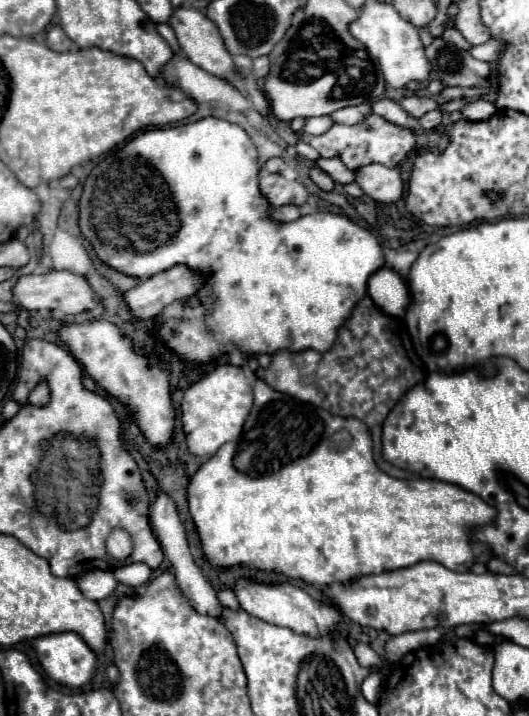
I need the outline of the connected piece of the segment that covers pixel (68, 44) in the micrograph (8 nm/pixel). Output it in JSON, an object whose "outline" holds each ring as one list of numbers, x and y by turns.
{"outline":[[52,26,46,34,46,46,50,46,54,52,68,52,74,48,72,40,64,34,60,26]]}

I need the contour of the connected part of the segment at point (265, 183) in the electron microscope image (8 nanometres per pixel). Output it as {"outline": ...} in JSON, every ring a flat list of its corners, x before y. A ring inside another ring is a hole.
{"outline":[[262,172,260,192,272,206,286,206,286,204,302,206,308,200,308,190,300,182,286,180,280,174]]}

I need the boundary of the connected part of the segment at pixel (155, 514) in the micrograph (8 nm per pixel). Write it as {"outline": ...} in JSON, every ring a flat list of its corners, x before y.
{"outline":[[160,492,156,496,156,500,150,504,150,522,152,522,152,528,154,528,154,534,158,538,158,542,162,544,162,550,164,550,164,556,170,560,172,568,174,568,174,574,176,574,176,580,178,580,178,586,182,588,182,592,188,596,190,604,194,606,196,612,200,614,208,614,208,616,214,616,214,618,220,618,222,614,222,606,216,598,216,592,214,588,210,586,210,582,204,578,204,574,200,572,200,568,194,564,194,558,190,554,190,548,188,548,188,542,186,542,186,534,184,534,184,526,180,522,180,516,176,512,176,504,170,500,170,496,166,496,164,492]]}

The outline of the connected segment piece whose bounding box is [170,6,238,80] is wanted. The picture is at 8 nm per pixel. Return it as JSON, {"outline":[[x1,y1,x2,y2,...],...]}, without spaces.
{"outline":[[176,8,172,18,170,18,170,26,174,28,176,32,176,38,182,46,182,54,196,66,200,66,202,70,218,76,218,78,224,78,224,80,234,80,236,74,236,66,234,66,234,60,230,56,230,52,226,50,226,44,222,42,222,36,218,34,218,28,214,26,214,22,210,22,202,12,194,10,194,8]]}

